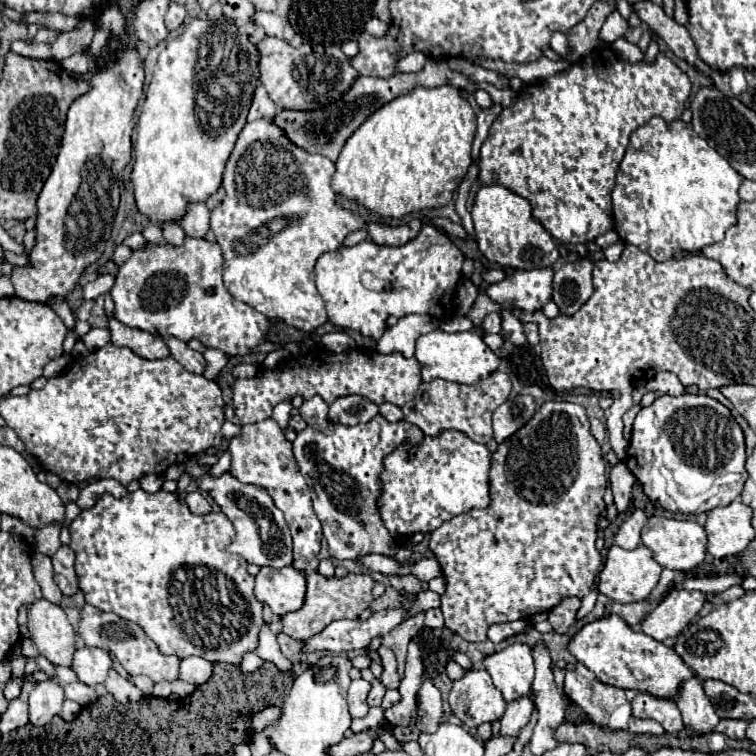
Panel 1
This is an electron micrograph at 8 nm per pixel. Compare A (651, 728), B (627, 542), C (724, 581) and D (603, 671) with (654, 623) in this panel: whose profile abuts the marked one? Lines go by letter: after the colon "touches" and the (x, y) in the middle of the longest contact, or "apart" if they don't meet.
A: apart
B: apart
C: touches (690, 589)
D: touches (650, 636)

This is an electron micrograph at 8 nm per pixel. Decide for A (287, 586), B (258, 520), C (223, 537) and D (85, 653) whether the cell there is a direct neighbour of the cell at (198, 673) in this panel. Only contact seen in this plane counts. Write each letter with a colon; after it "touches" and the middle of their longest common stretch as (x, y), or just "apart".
A: apart
B: apart
C: touches (199, 656)
D: apart

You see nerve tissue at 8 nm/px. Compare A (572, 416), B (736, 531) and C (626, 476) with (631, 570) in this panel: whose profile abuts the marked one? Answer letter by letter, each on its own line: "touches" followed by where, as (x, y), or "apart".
A: touches (600, 570)
B: apart
C: apart

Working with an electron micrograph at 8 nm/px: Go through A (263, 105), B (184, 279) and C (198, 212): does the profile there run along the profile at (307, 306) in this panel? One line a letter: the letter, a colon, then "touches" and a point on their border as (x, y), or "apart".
A: touches (259, 118)
B: touches (228, 290)
C: touches (209, 219)

